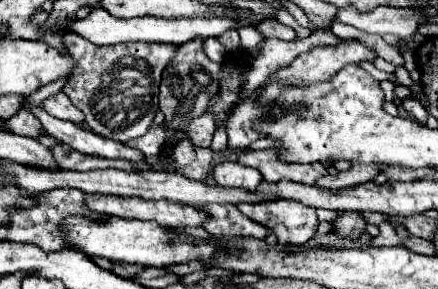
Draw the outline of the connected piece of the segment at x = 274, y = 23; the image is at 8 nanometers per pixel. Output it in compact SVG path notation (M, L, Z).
M264 20L262 24L256 26L256 30L264 36L264 38L282 38L282 40L296 40L296 32L284 24L280 24L278 20Z

